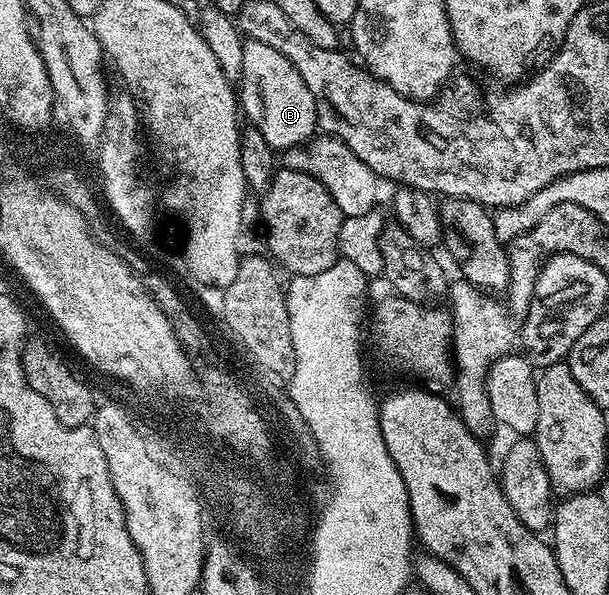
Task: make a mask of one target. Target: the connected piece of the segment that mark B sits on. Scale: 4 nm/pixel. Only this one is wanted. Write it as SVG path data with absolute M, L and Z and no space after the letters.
M248 40L244 44L242 77L239 82L239 103L266 143L284 151L308 142L318 128L316 102L305 81L287 57L267 43Z

